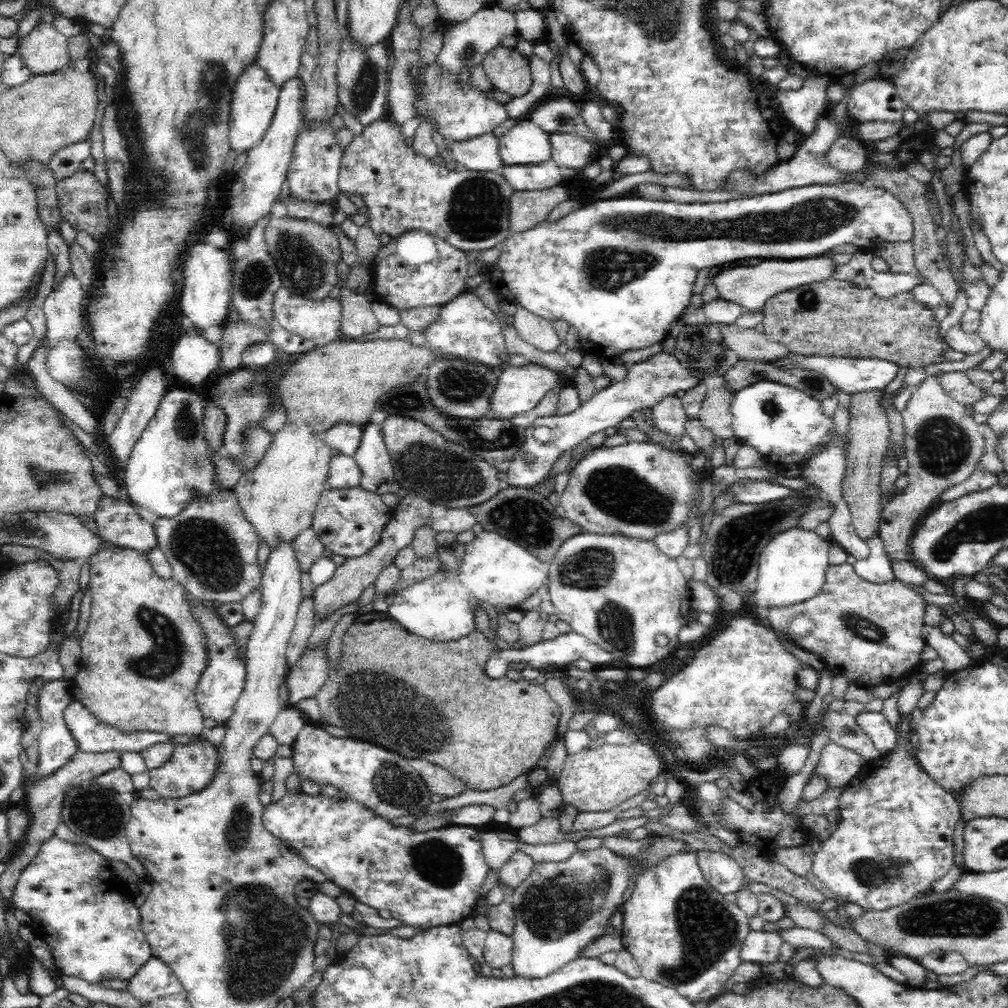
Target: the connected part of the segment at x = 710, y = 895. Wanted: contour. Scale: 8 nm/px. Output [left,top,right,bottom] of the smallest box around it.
[620,854,751,1004]

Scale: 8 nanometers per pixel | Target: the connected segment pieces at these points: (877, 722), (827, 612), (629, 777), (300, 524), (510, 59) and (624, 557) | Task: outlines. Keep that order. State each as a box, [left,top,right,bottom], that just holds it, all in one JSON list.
[[856,710,897,755],[765,563,926,688],[557,739,663,812],[230,424,332,551],[482,45,532,100],[548,533,690,670]]

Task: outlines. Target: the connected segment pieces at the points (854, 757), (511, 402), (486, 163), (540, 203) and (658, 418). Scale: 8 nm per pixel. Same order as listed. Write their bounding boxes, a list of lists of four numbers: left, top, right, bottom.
[[815,741,864,788],[487,364,564,419],[444,132,504,175],[509,186,569,232],[650,394,689,438]]

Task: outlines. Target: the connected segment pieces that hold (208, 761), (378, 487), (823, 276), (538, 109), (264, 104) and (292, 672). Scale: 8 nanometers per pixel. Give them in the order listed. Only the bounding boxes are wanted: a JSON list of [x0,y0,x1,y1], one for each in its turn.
[[149,738,216,798],[353,422,395,495],[712,253,839,314],[526,98,596,143],[229,62,281,156],[282,646,327,708]]

